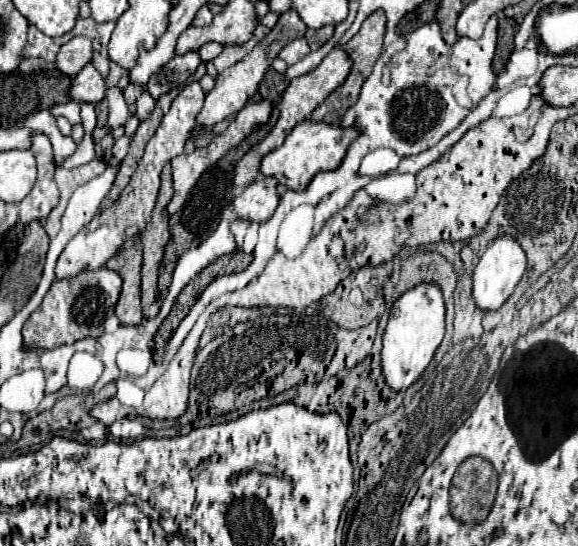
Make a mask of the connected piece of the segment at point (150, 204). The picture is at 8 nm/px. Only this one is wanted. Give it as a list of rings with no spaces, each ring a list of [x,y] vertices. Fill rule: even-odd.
[[[198,82],[188,84],[172,102],[170,112],[162,118],[162,124],[158,126],[156,134],[150,138],[150,142],[146,144],[146,152],[142,156],[142,160],[138,162],[136,172],[132,174],[128,186],[122,190],[120,198],[112,204],[112,208],[106,208],[104,212],[100,212],[98,216],[94,216],[90,220],[90,224],[86,224],[70,242],[68,246],[62,250],[58,262],[56,262],[56,280],[64,280],[64,278],[74,278],[76,274],[84,272],[84,270],[96,270],[102,268],[106,264],[108,258],[112,258],[112,254],[122,246],[122,242],[134,234],[140,234],[144,230],[144,226],[148,224],[150,212],[154,208],[156,202],[156,194],[160,188],[160,172],[164,168],[166,162],[170,162],[174,156],[178,156],[184,146],[186,146],[186,138],[190,128],[194,126],[194,118],[200,112],[200,106],[204,102],[204,90]]]

